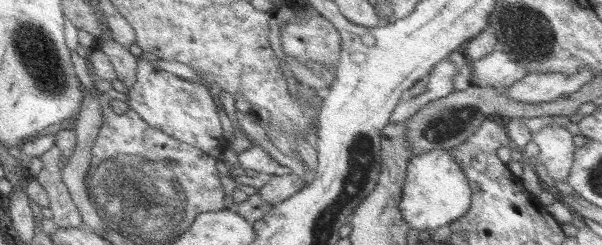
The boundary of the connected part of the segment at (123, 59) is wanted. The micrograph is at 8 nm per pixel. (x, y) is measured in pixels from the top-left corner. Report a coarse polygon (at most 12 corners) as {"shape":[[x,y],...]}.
{"shape":[[113,40],[95,47],[109,59],[116,79],[129,90],[139,59]]}

